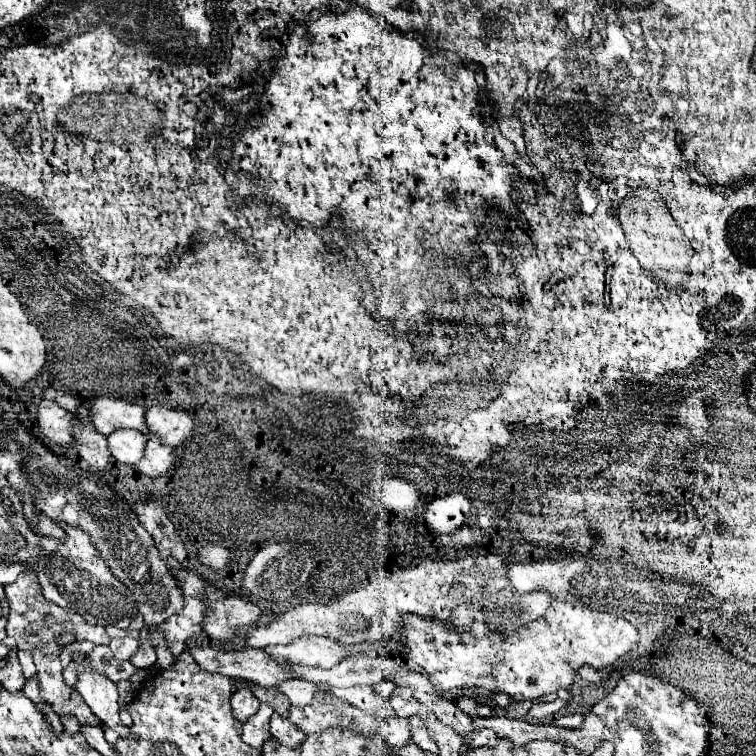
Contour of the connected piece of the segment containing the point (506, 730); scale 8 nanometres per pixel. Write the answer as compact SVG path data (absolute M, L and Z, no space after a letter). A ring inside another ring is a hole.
M491 716L473 722L473 732L493 728L495 732L503 732L503 738L515 744L527 744L533 740L557 740L557 728L547 724L527 724L521 720L511 720L505 716Z

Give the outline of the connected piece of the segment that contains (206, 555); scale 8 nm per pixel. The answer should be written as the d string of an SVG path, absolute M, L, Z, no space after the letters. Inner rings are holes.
M205 542L199 550L199 560L207 564L211 570L225 570L231 562L231 552L225 546L215 546Z

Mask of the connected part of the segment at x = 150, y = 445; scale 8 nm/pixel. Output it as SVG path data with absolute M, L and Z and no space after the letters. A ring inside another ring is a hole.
M151 436L145 446L145 454L135 464L135 468L145 476L157 478L163 476L173 466L173 460L175 460L173 448L161 444L161 440L157 436Z

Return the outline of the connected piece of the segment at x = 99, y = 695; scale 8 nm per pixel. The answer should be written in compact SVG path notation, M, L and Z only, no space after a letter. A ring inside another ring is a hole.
M75 652L71 660L77 664L77 684L75 690L81 694L83 702L91 708L91 712L105 722L107 728L115 730L121 738L131 736L131 728L123 726L119 720L119 694L115 682L111 682L105 674L85 662L85 654Z

